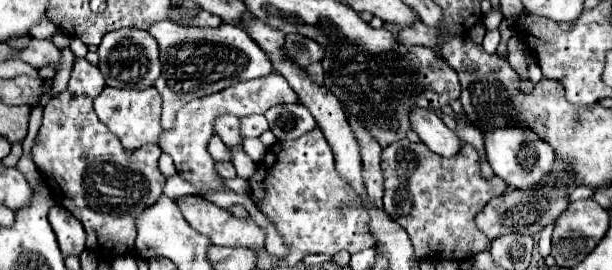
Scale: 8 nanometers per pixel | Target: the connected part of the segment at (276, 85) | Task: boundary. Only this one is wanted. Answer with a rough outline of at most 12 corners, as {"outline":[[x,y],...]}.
{"outline":[[277,72],[185,104],[159,146],[199,190],[223,188],[207,142],[219,114],[299,102]]}

